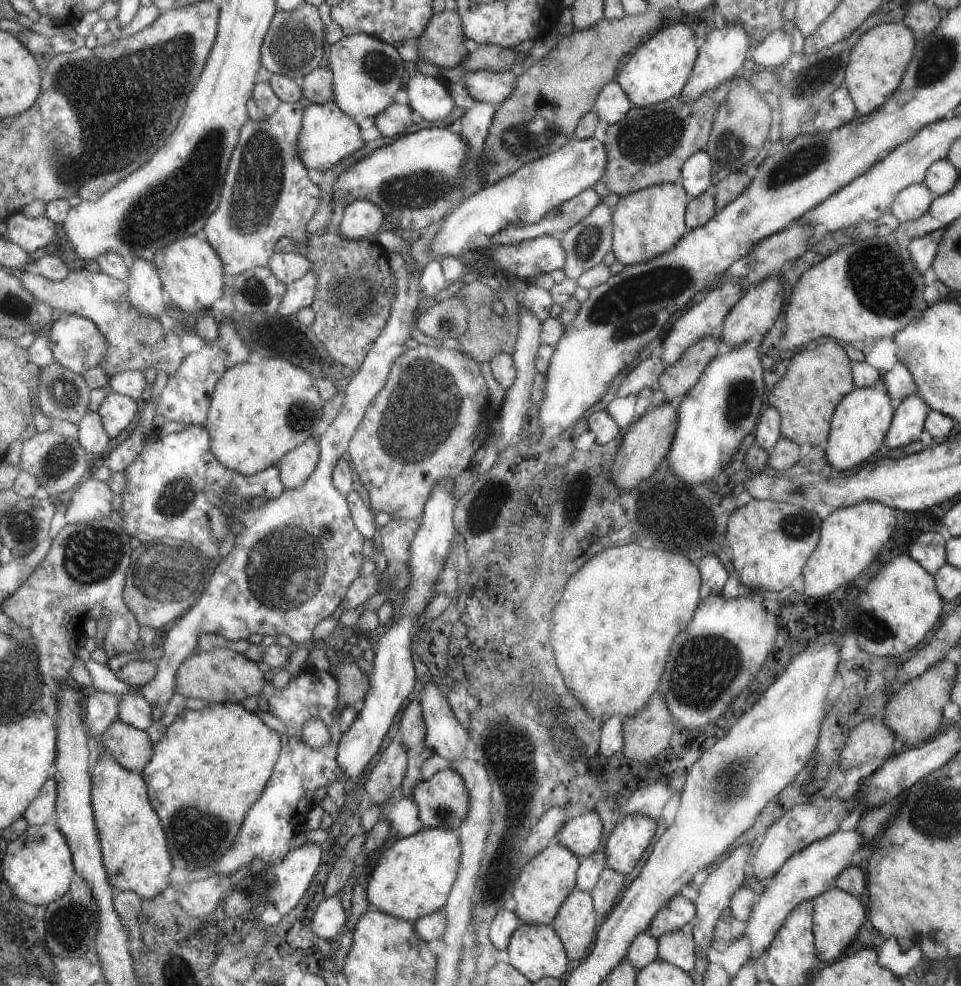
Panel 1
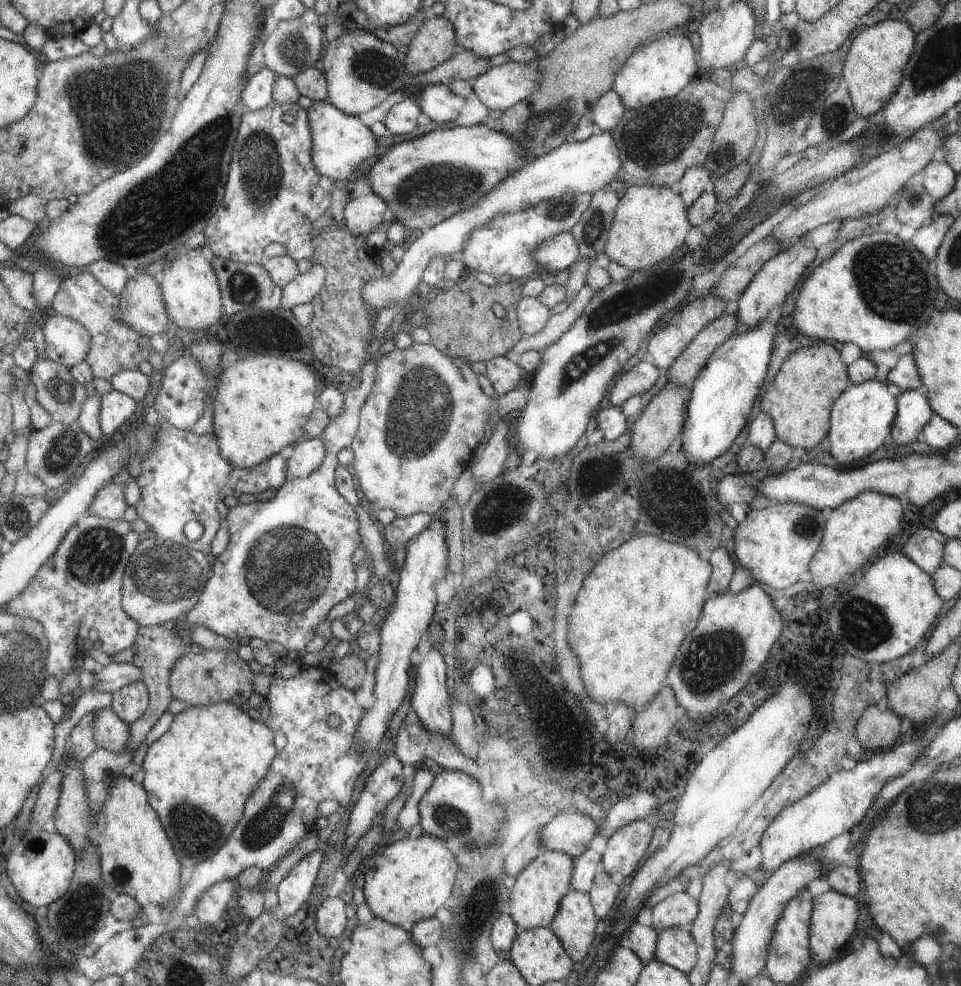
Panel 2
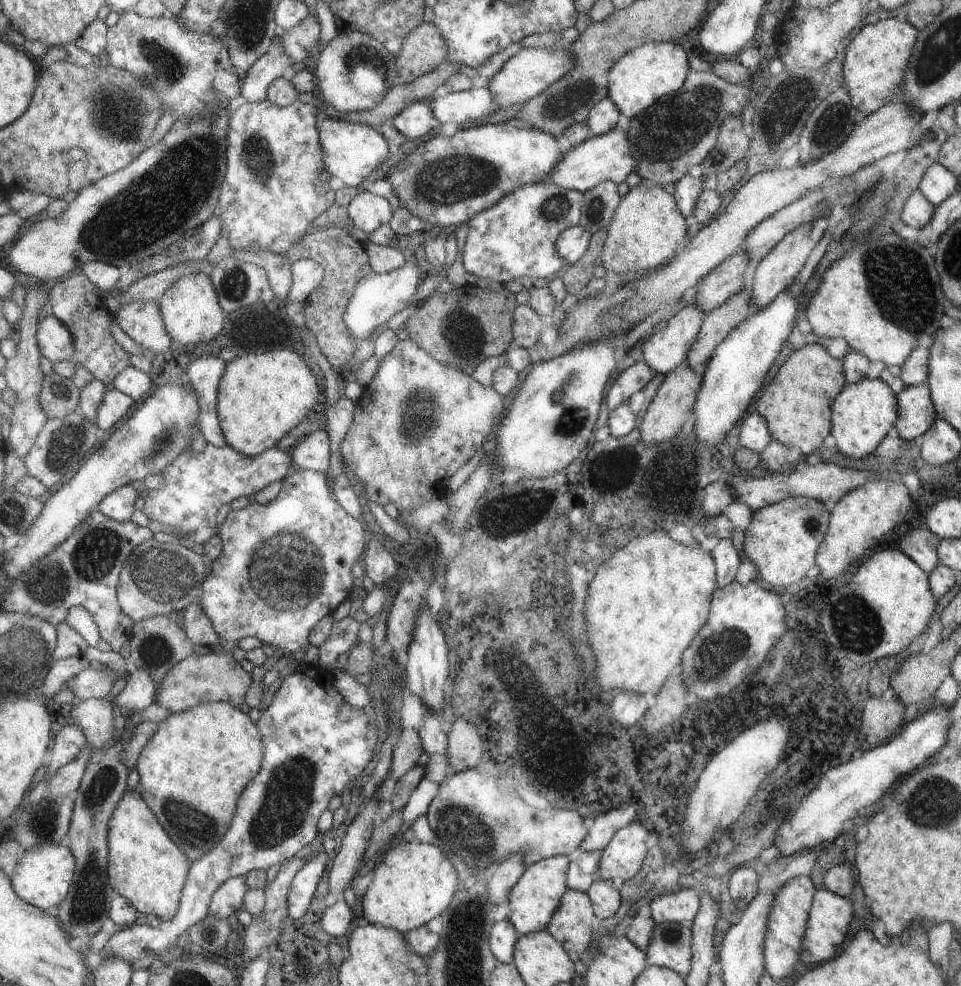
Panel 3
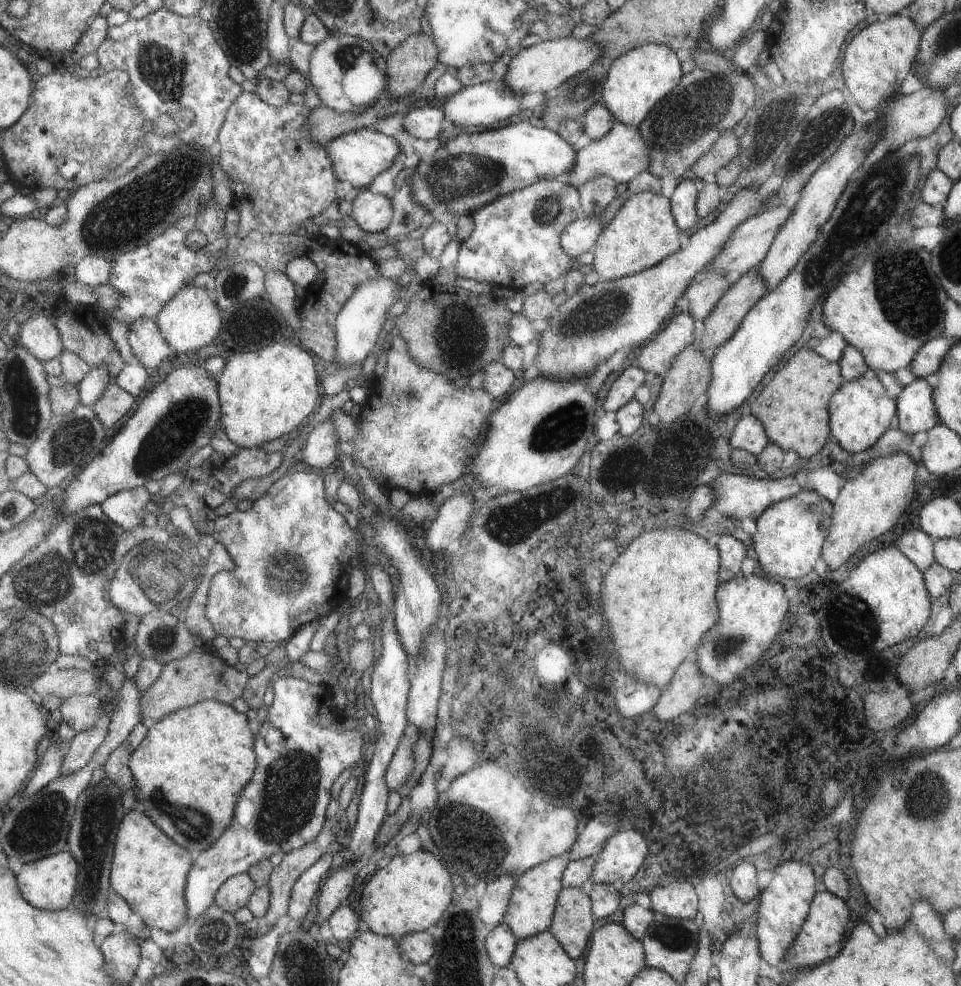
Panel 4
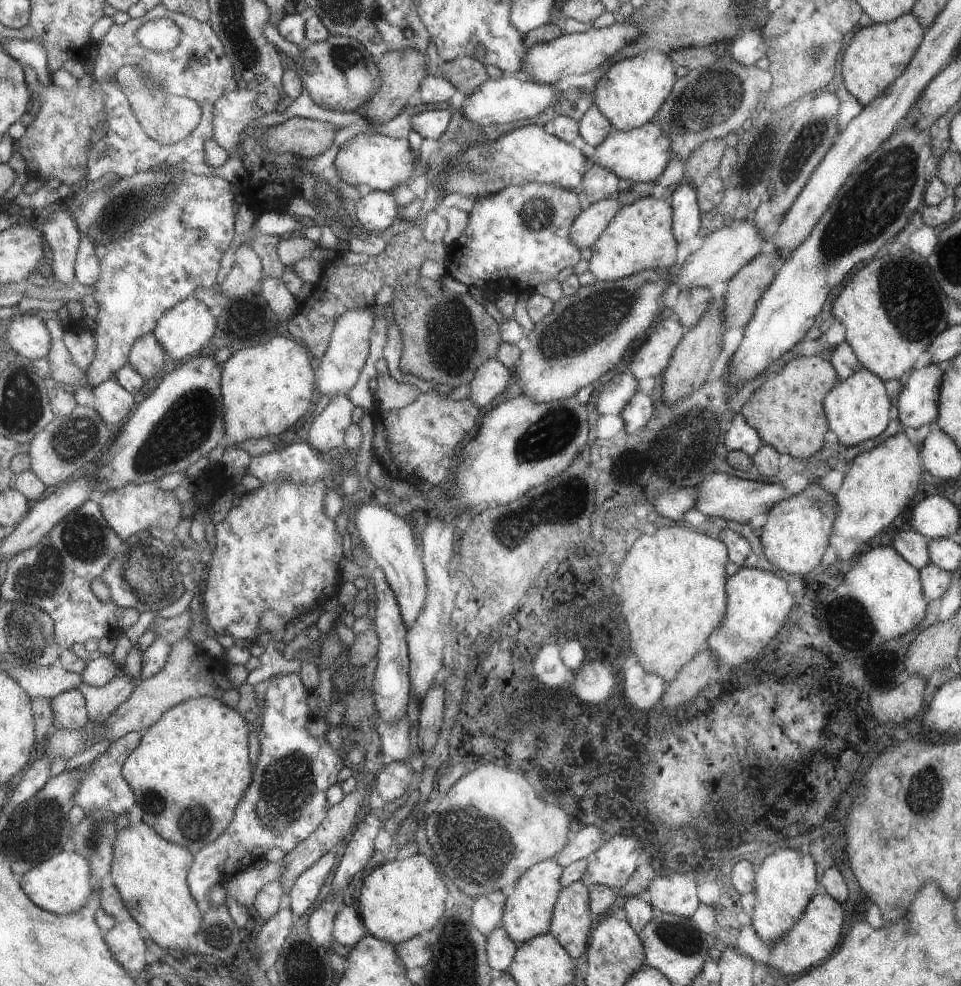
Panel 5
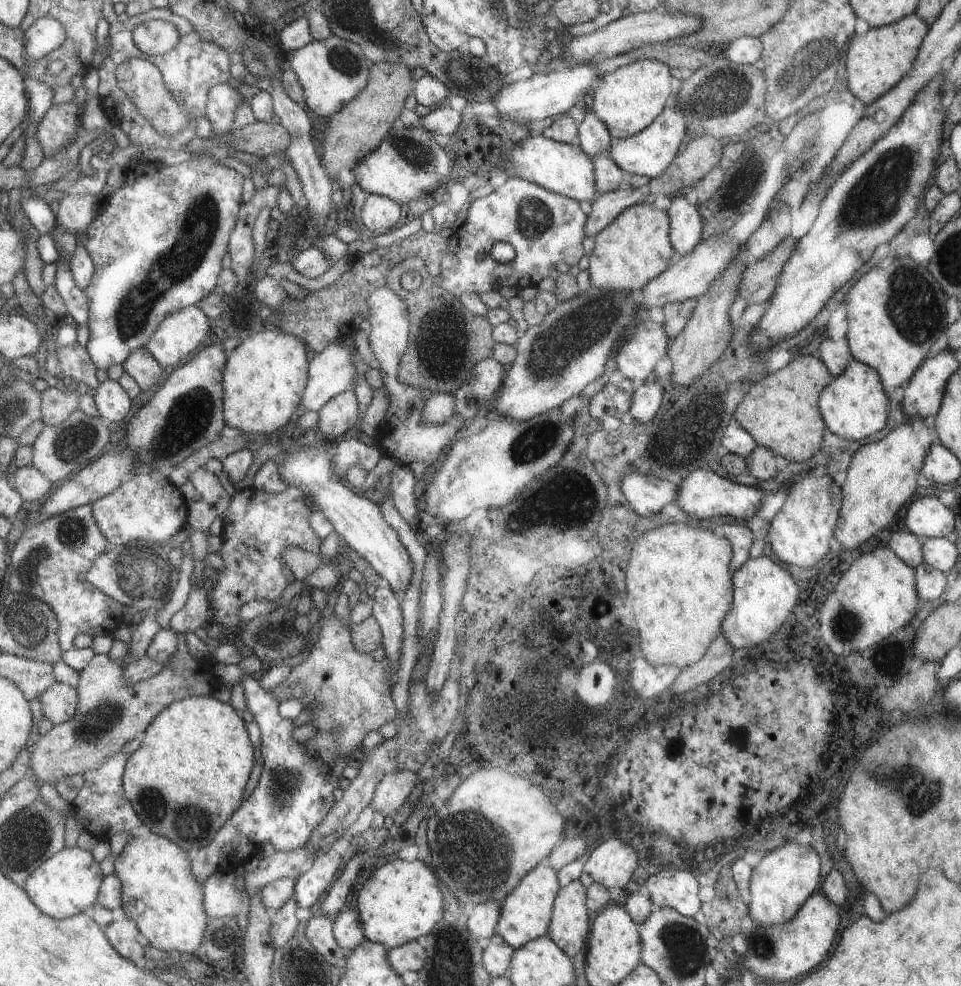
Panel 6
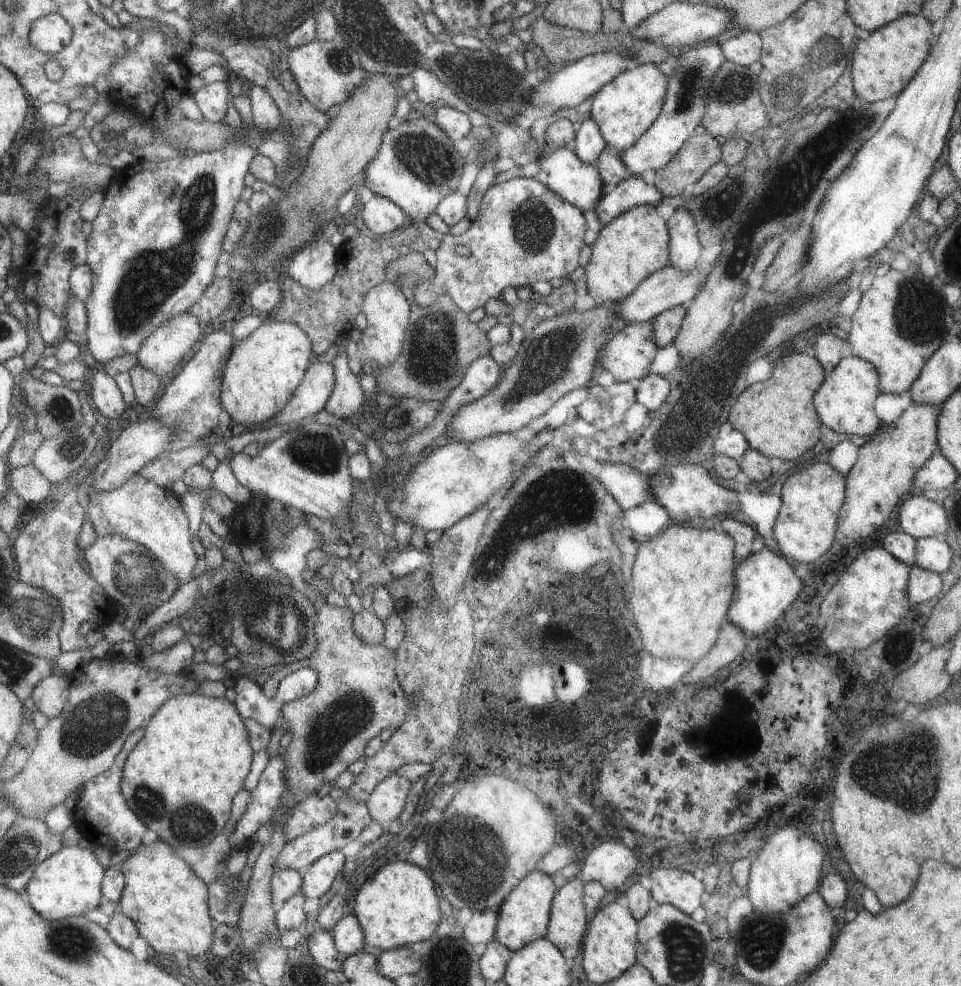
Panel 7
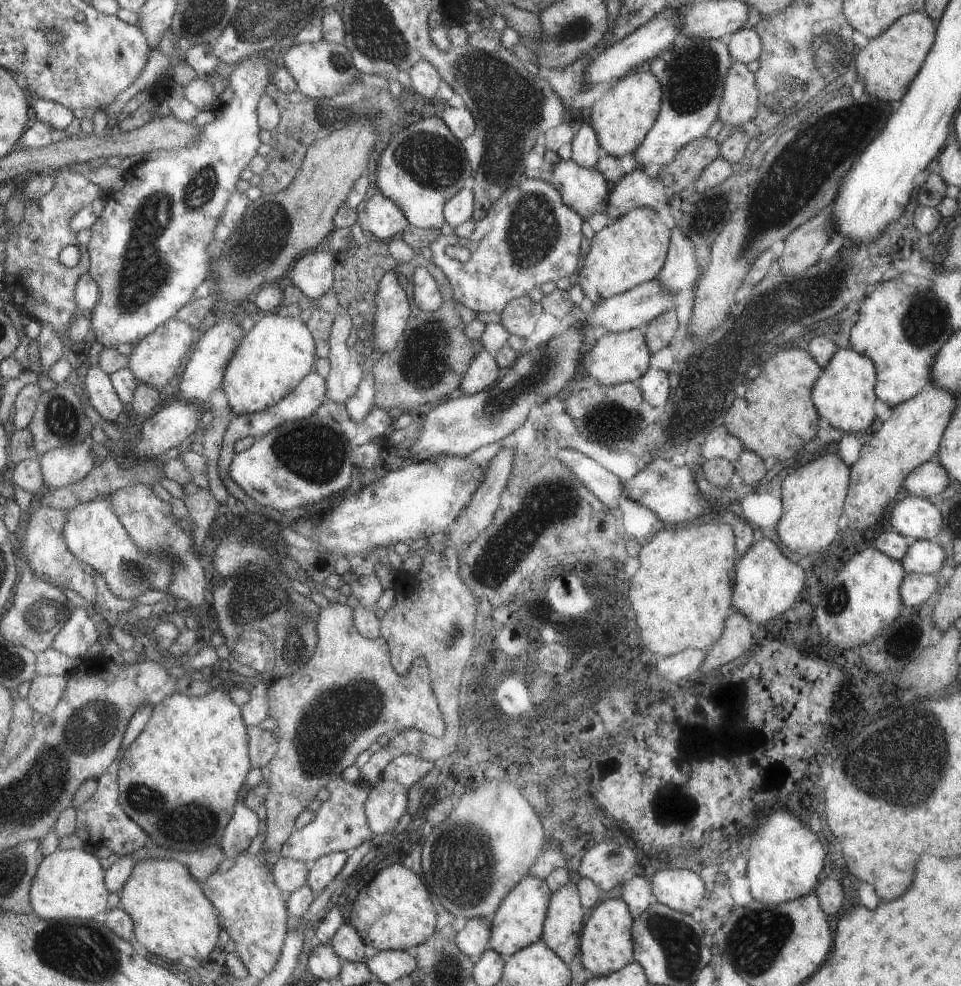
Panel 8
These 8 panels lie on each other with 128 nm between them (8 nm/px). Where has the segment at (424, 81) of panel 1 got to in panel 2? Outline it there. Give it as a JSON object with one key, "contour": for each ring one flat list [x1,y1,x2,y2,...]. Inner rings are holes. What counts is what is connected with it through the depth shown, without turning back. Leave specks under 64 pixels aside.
{"contour":[[443,83,424,86,416,98,422,112,439,124,455,120,461,114,466,100]]}

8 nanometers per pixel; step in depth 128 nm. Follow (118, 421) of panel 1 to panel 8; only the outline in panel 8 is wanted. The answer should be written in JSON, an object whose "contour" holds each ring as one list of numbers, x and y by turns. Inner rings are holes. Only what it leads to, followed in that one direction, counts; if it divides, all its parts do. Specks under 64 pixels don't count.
{"contour":[[99,364,93,367,85,367,84,375,84,394,87,402,105,420,114,423,115,420,122,418,125,411,125,402,117,394,113,386,110,374,107,374]]}

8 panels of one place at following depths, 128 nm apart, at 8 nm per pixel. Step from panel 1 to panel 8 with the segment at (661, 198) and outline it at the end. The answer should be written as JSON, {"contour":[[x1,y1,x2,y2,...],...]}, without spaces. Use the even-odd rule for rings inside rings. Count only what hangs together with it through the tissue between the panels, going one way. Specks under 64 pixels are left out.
{"contour":[[634,208,618,219,607,221,590,239,581,270,572,277,593,304,655,279,668,249,670,229,650,208]]}

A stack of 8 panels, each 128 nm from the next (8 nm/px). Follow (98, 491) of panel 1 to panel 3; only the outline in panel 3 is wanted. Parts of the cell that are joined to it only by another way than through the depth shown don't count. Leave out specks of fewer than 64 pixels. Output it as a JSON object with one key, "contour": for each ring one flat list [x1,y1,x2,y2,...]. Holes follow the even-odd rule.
{"contour":[[123,485,116,491,110,492,97,506,109,518,125,522,131,520,135,512,135,500,139,498,139,492,131,485]]}

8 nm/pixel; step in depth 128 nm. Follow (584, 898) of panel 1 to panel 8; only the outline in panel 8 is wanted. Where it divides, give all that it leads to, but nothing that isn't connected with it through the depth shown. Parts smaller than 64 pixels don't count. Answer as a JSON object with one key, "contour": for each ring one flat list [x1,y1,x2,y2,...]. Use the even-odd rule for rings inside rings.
{"contour":[[574,878,552,892,540,939,567,964,578,952,586,914,580,903]]}

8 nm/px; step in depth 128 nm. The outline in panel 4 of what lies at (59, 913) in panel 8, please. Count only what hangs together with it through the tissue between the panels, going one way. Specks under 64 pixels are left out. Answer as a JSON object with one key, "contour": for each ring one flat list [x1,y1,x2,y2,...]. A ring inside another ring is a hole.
{"contour":[[67,850,24,864,22,869,16,873,16,877,20,892,29,904,56,911,67,908,76,895,78,872,77,859]]}

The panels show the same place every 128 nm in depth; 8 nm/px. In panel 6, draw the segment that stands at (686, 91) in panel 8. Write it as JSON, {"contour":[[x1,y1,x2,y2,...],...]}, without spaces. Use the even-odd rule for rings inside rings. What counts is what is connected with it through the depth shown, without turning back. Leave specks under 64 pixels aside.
{"contour":[[677,90,671,92,663,110,643,130,622,139,612,138,610,140,607,150,609,158,615,163,615,166,618,166,622,171,629,172,630,175,645,175,650,179,659,176,669,166,669,163,677,154,677,147,685,137,684,115,674,103,676,92]]}

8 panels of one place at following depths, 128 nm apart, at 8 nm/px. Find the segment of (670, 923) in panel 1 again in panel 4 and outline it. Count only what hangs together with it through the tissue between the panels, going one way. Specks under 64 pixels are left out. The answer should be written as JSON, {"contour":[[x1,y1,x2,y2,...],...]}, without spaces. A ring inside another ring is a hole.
{"contour":[[669,882,665,884,656,884,647,893,649,896,649,908,659,915,666,917,675,917,676,919,692,919,696,915,698,909,698,896,691,884,685,882]]}

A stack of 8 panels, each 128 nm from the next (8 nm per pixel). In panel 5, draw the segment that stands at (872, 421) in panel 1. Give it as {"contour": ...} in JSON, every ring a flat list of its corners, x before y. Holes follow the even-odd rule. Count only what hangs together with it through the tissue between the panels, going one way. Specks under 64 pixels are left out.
{"contour":[[845,340,833,349,826,359,831,363,839,380,822,400,828,430,836,436,842,446,855,446,863,440,880,435,890,421,887,414,891,404,886,397,884,382,862,368]]}

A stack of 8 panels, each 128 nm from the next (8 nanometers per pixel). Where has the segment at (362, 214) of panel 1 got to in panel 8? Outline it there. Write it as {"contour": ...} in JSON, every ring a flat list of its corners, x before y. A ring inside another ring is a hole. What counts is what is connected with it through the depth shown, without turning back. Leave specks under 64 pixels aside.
{"contour":[[381,191,367,200,363,211,367,231,377,239,392,240,412,227,400,205]]}

